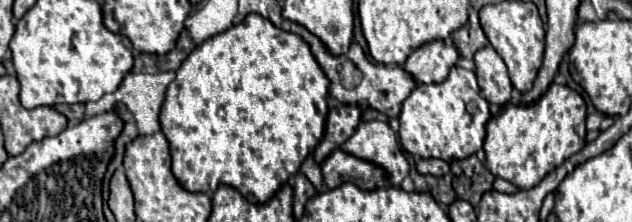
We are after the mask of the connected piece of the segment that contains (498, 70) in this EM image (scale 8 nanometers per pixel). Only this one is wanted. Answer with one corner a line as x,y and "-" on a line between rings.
485,46
475,52
475,74
481,88
481,96
489,104
503,106
513,98
513,84
507,74
507,66
501,56
491,48

